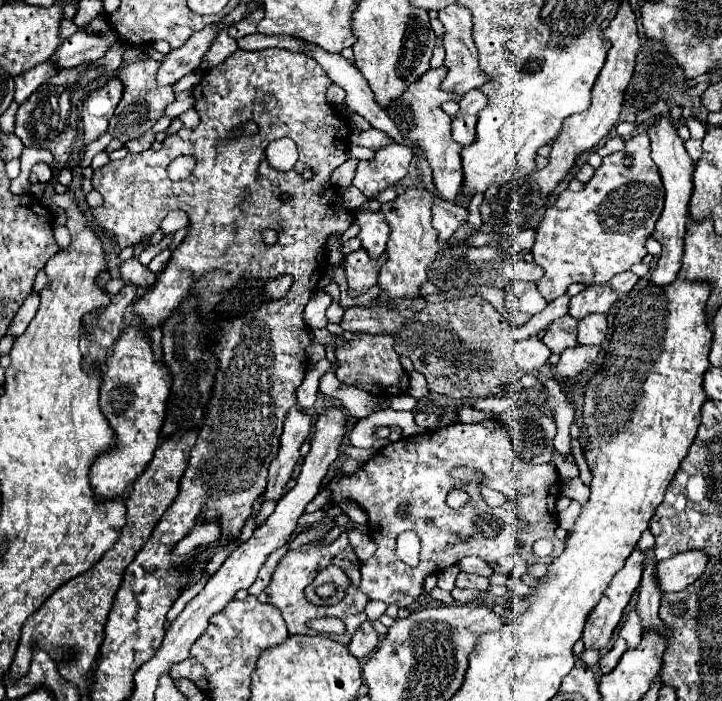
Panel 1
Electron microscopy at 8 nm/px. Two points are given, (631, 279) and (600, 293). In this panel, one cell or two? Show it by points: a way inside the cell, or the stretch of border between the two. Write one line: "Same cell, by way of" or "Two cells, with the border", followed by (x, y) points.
Two cells, with the border (608, 284), (611, 285), (611, 288), (613, 288), (613, 290), (615, 290), (615, 292), (618, 292), (620, 295)

